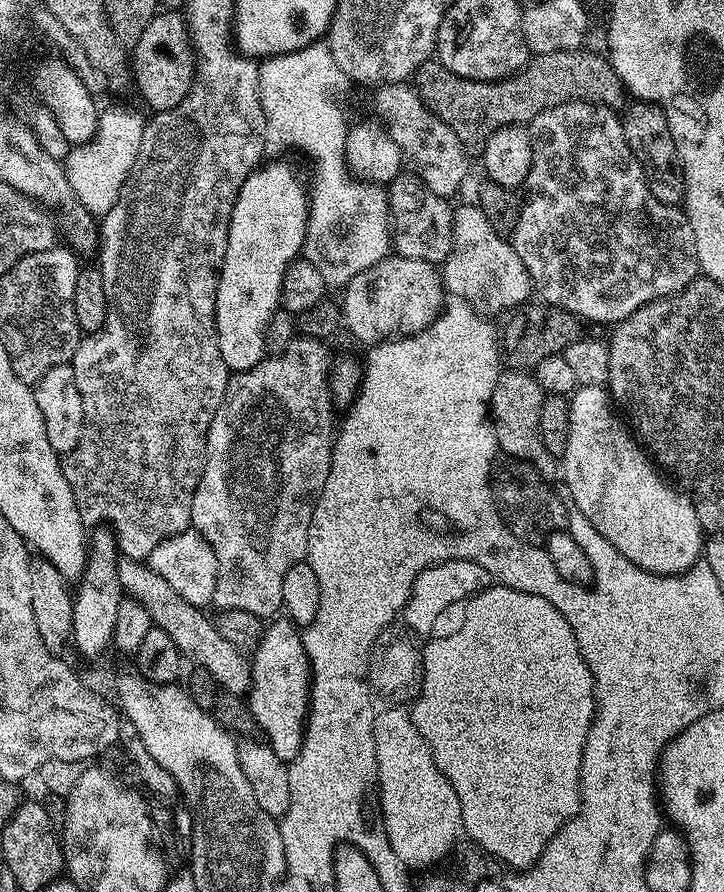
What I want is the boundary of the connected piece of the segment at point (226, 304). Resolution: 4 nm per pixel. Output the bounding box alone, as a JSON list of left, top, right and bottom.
[216,160,310,374]

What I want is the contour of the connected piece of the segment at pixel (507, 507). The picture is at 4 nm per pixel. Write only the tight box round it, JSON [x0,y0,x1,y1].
[492,456,568,545]

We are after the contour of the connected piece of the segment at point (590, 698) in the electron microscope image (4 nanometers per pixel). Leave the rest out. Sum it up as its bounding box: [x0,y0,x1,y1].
[416,588,596,870]

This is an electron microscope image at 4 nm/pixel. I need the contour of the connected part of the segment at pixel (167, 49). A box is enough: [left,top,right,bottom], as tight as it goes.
[130,10,198,113]

